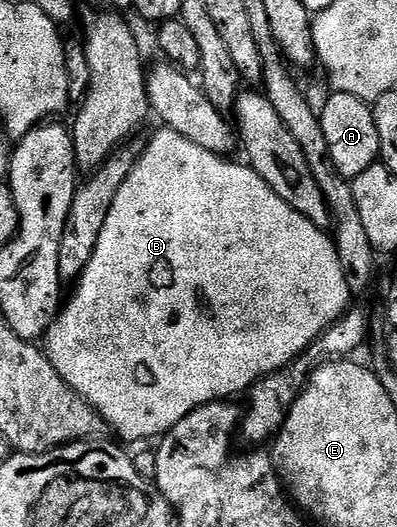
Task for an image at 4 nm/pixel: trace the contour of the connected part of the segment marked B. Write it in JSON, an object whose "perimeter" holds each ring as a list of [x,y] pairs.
{"perimeter":[[[165,128],[159,129],[159,131],[159,134],[150,143],[148,141],[145,143],[142,157],[134,165],[134,170],[126,177],[122,187],[116,192],[116,200],[112,200],[112,208],[108,212],[108,220],[104,220],[104,228],[100,231],[100,240],[96,240],[96,252],[92,252],[92,260],[88,260],[88,266],[84,268],[84,272],[78,277],[78,281],[73,287],[73,290],[75,290],[74,295],[70,298],[70,303],[67,306],[65,303],[61,307],[58,317],[50,325],[49,334],[44,339],[44,349],[50,358],[52,368],[56,368],[56,372],[60,372],[62,379],[78,395],[85,398],[92,409],[98,411],[98,415],[102,417],[103,423],[107,427],[111,426],[119,434],[119,436],[117,435],[119,439],[127,438],[130,442],[142,442],[145,438],[154,438],[153,440],[161,439],[162,435],[168,433],[176,424],[180,424],[180,420],[184,420],[184,416],[188,416],[196,408],[200,408],[204,404],[212,404],[213,402],[237,399],[237,394],[245,395],[255,382],[268,377],[269,374],[275,374],[277,370],[282,370],[284,367],[289,366],[294,359],[299,358],[301,354],[305,354],[308,347],[329,326],[333,326],[346,313],[351,305],[350,298],[352,299],[352,291],[348,280],[344,276],[344,268],[340,268],[338,250],[334,246],[334,239],[327,231],[320,229],[316,224],[312,224],[312,220],[300,216],[300,212],[296,212],[296,208],[292,208],[292,204],[284,204],[284,200],[280,200],[280,196],[276,196],[276,192],[272,192],[272,188],[268,188],[268,184],[264,184],[264,180],[260,180],[260,176],[249,164],[243,164],[241,161],[239,161],[240,163],[230,162],[234,160],[227,160],[220,154],[204,152],[204,148],[200,148],[200,144],[192,144],[192,140],[184,140],[184,136],[180,136],[180,132],[172,132]]]}

